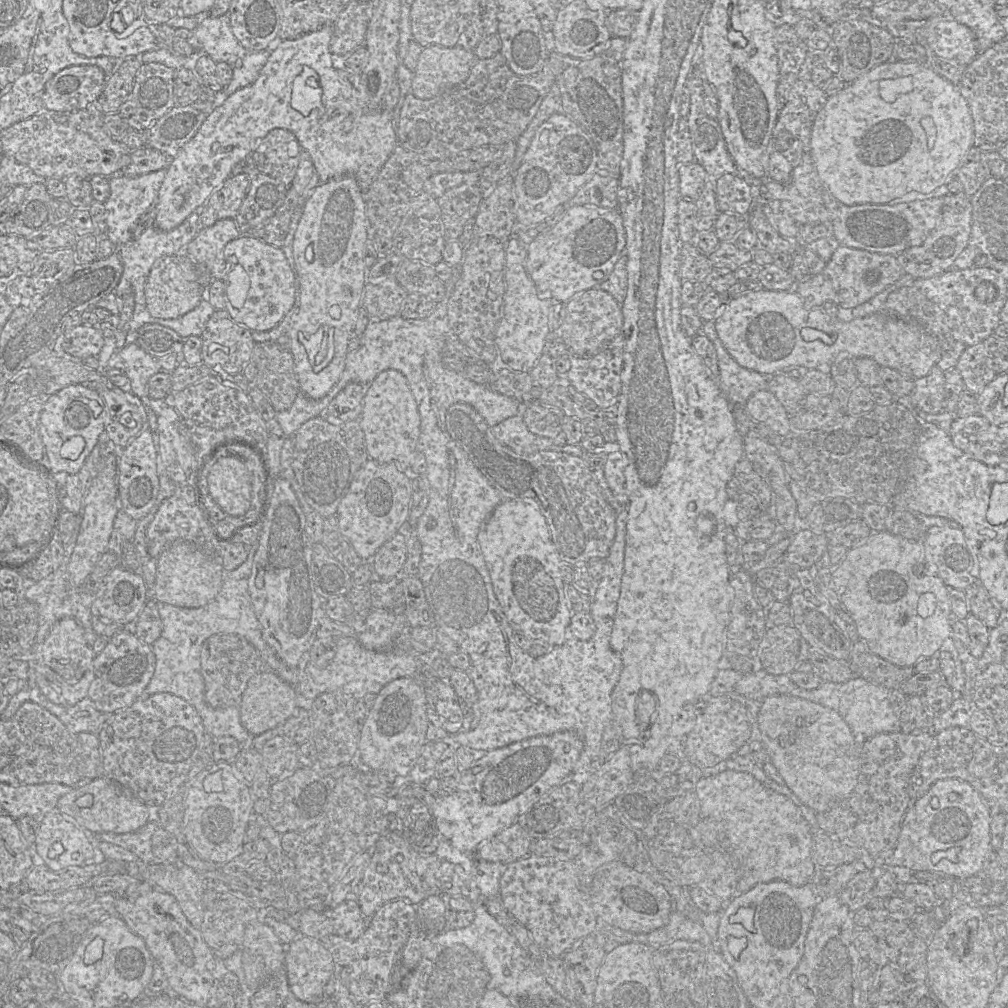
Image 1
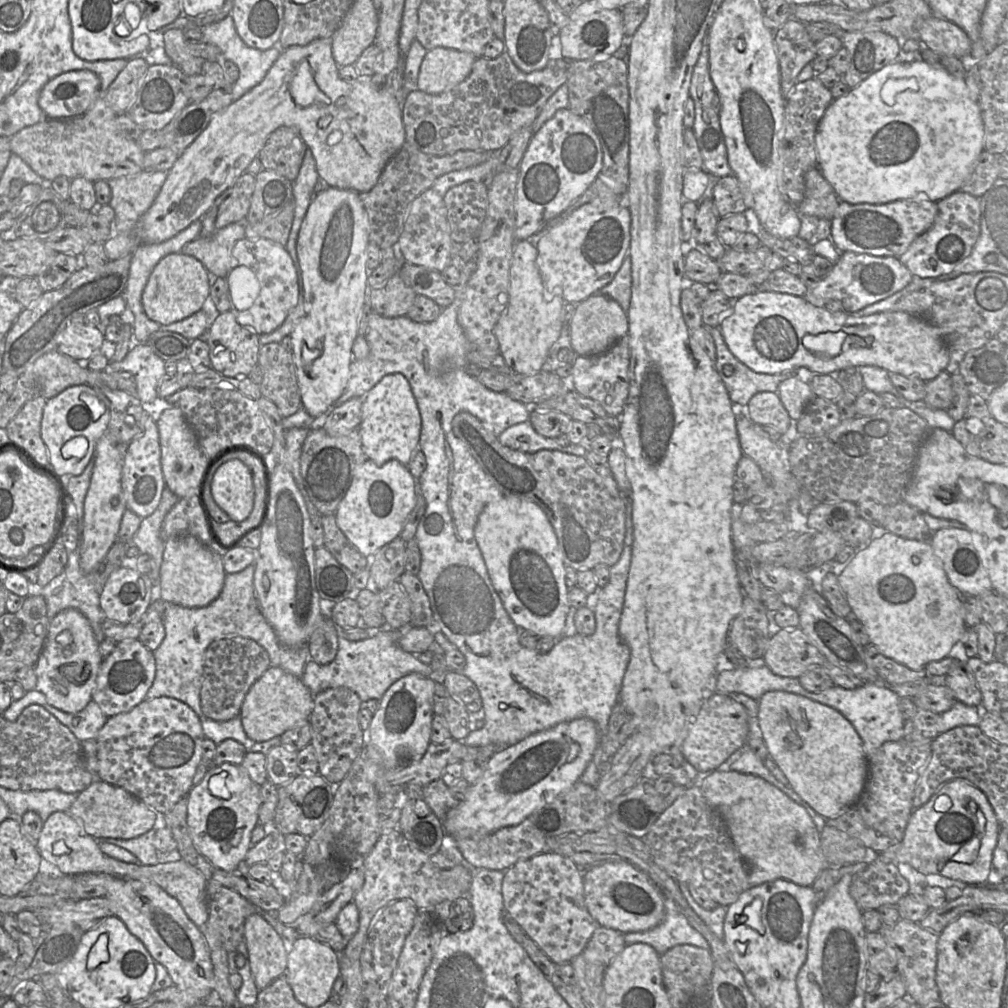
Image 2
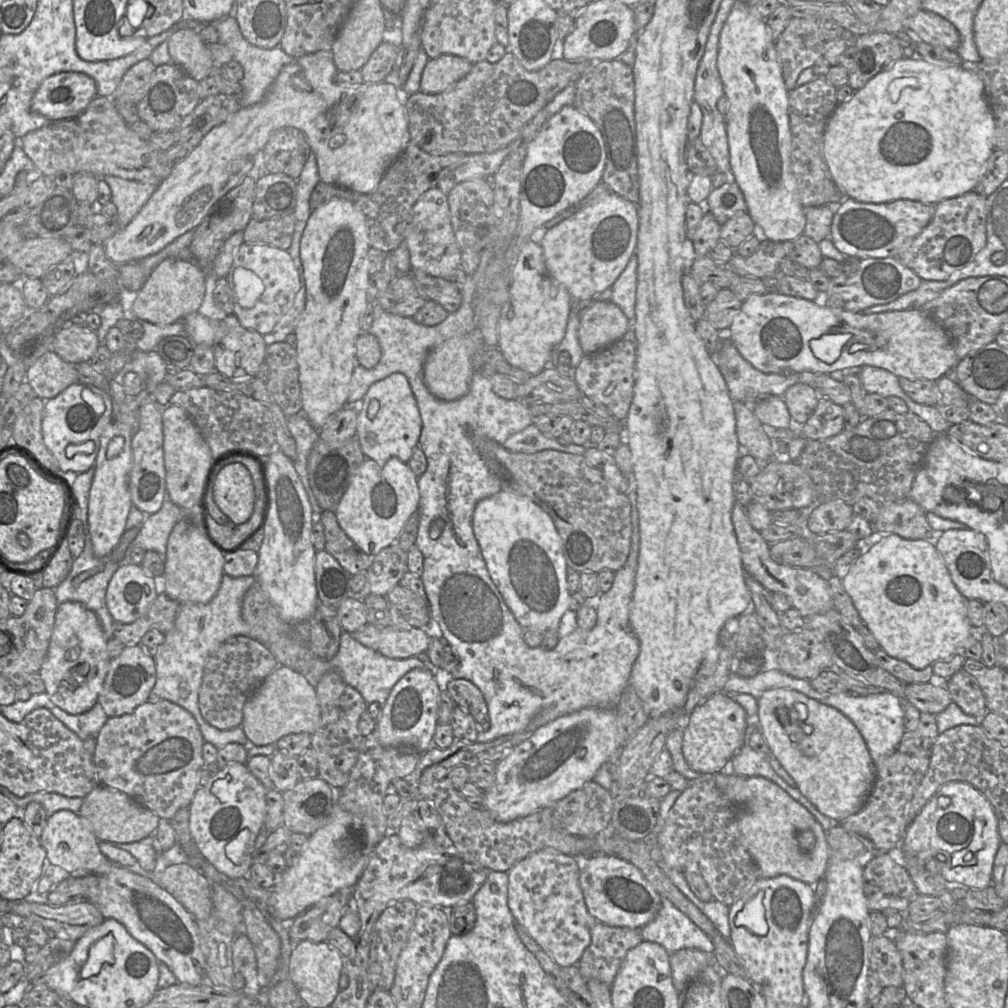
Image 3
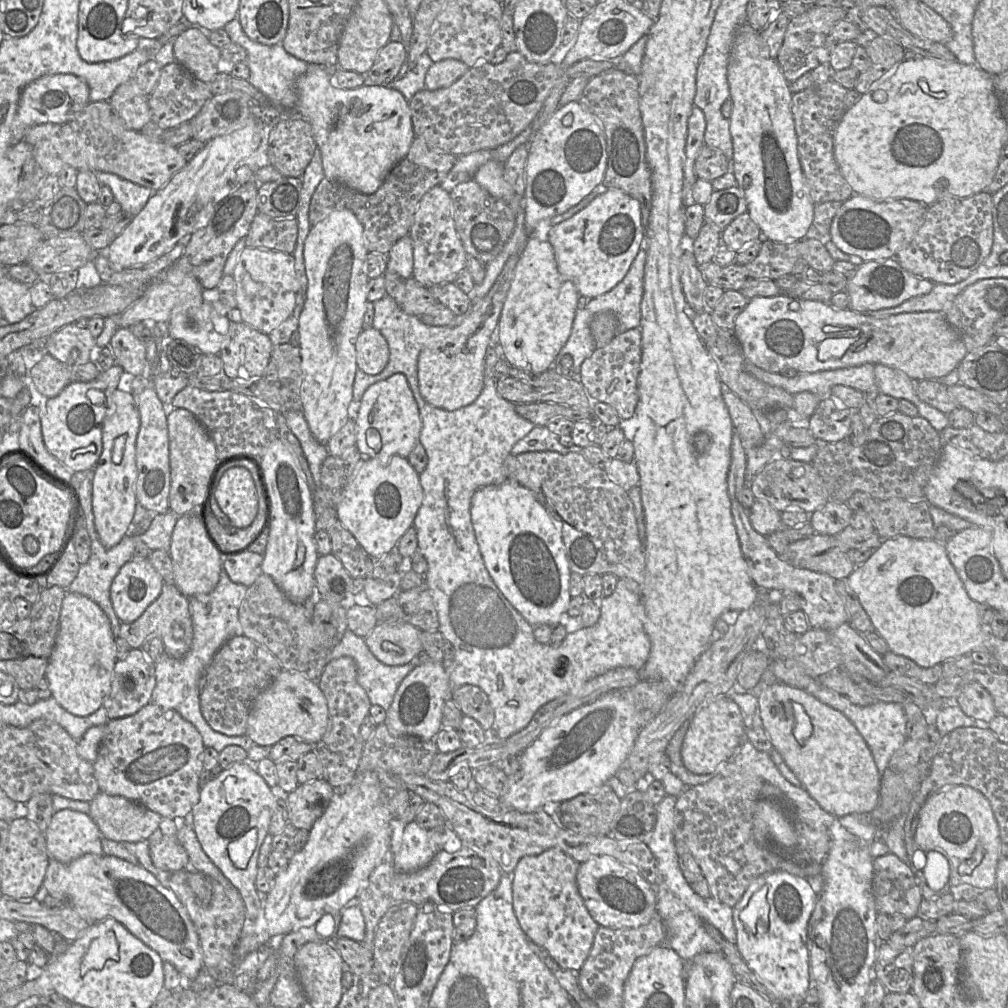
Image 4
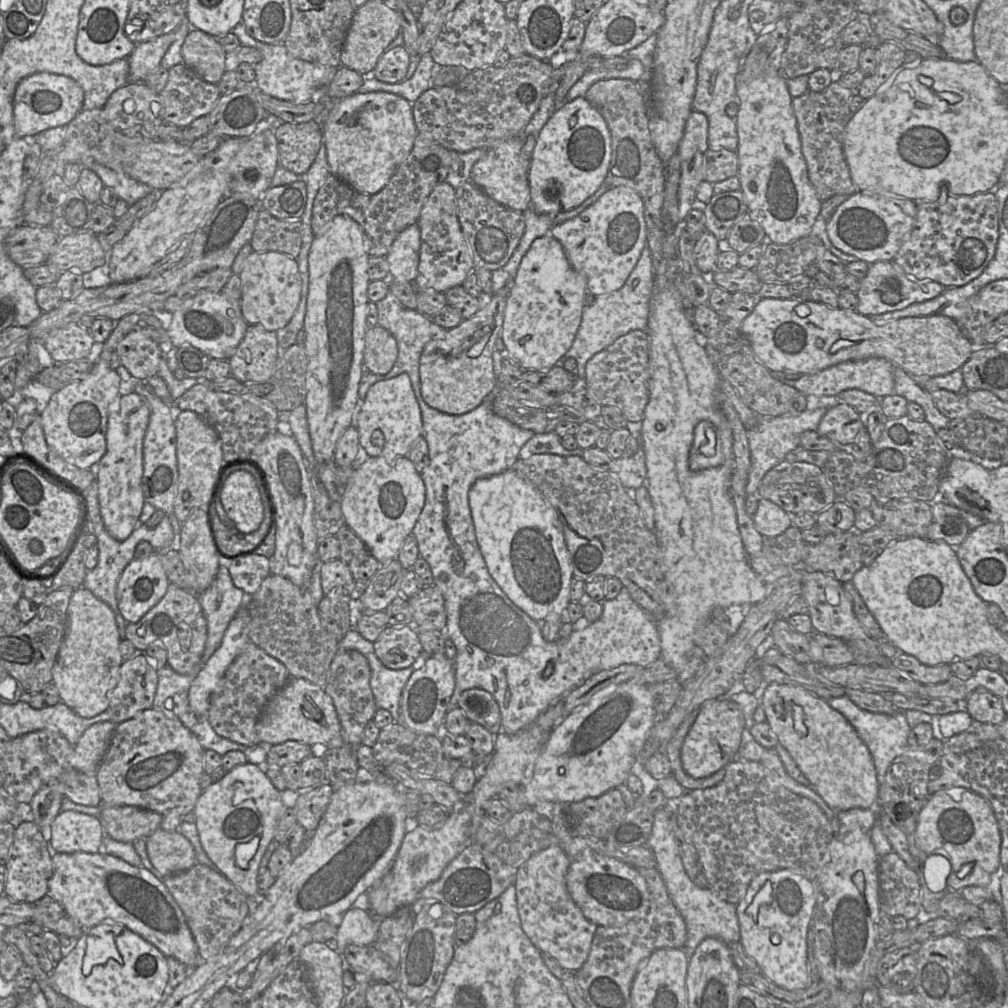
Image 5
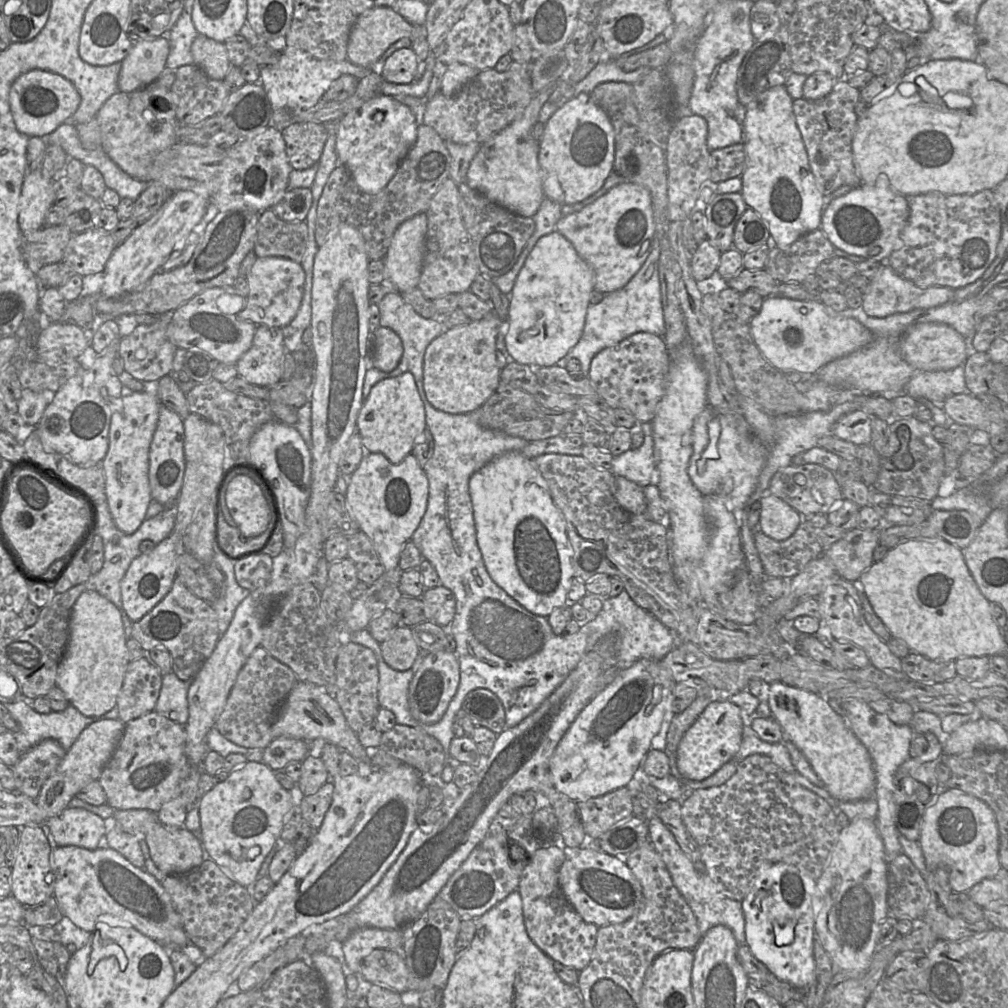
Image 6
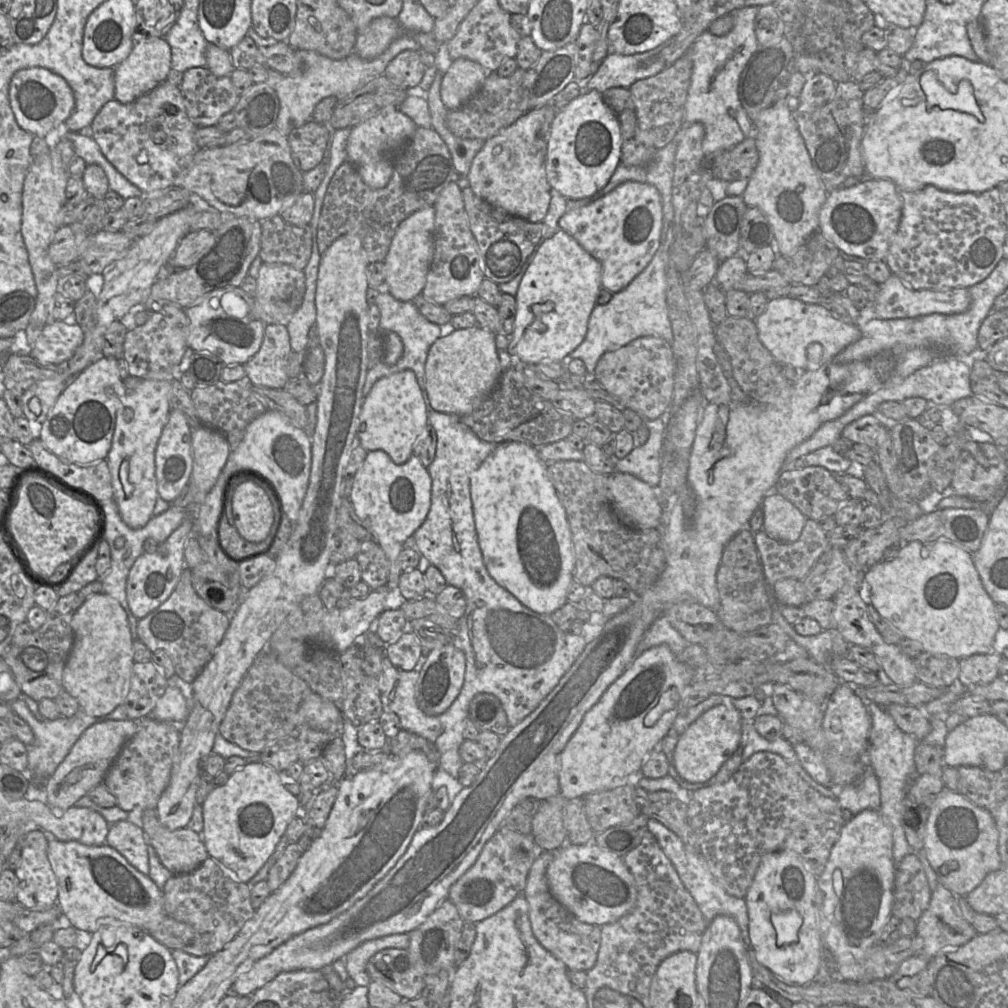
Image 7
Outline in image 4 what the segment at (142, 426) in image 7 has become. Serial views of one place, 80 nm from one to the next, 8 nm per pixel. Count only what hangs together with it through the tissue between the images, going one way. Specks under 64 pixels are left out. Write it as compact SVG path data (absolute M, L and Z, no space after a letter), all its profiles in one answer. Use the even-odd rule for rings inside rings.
M116 389L113 394L112 412L107 409L103 422L102 453L94 469L92 509L97 533L106 548L119 544L132 527L138 503L136 498L136 438L140 415L132 393Z

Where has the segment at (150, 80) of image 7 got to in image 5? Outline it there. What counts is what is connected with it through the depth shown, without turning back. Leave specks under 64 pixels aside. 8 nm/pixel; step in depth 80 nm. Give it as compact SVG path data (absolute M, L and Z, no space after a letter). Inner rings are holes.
M174 31L152 40L136 44L128 57L129 76L127 83L143 82L160 65L161 60L175 39Z

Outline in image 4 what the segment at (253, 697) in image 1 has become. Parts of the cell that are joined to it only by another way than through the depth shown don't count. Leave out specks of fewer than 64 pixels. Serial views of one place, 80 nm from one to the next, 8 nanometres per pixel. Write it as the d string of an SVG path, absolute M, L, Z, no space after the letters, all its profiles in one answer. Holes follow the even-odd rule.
M283 669L255 699L245 735L263 747L271 747L286 736L294 736L315 745L324 735L328 719L327 701L318 682L299 672Z

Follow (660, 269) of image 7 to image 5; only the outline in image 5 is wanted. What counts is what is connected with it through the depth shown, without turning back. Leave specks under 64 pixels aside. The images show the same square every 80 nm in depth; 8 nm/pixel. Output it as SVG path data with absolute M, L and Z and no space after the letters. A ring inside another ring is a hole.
M648 244L628 276L624 285L613 292L596 295L594 303L585 307L581 323L570 349L563 355L577 362L578 376L585 378L586 363L595 354L604 350L619 337L632 330L647 330L651 299L655 291L653 261Z

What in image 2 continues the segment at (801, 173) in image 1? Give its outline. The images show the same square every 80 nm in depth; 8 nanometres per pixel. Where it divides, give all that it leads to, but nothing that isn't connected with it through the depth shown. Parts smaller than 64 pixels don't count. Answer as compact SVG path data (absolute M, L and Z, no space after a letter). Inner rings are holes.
M818 167L811 168L805 173L804 182L804 198L796 206L797 212L800 215L832 220L840 199Z

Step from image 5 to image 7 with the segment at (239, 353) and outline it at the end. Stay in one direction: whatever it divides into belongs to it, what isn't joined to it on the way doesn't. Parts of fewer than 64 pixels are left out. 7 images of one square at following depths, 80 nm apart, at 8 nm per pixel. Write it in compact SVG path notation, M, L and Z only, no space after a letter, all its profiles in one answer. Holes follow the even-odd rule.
M265 325L260 349L243 364L246 378L253 385L282 390L289 380L287 365L291 352L287 327Z

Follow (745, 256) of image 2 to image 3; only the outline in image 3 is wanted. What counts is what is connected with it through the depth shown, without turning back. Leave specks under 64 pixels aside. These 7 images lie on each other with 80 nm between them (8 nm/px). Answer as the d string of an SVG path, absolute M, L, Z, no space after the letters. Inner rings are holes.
M767 238L760 242L757 251L749 257L742 257L734 252L728 265L738 276L762 279L776 272L786 255L782 242L771 241Z

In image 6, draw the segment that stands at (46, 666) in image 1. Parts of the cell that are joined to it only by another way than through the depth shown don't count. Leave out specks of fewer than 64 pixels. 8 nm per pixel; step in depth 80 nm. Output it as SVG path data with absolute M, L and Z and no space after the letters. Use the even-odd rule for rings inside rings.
M95 589L84 591L72 608L69 640L56 675L56 686L83 715L99 717L116 706L130 663L126 643L119 609Z

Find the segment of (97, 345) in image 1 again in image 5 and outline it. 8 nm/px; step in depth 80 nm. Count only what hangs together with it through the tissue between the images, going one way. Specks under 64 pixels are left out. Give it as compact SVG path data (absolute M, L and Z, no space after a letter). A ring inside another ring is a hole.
M71 322L51 331L42 342L56 363L85 360L93 341L88 331L80 328L75 322Z

